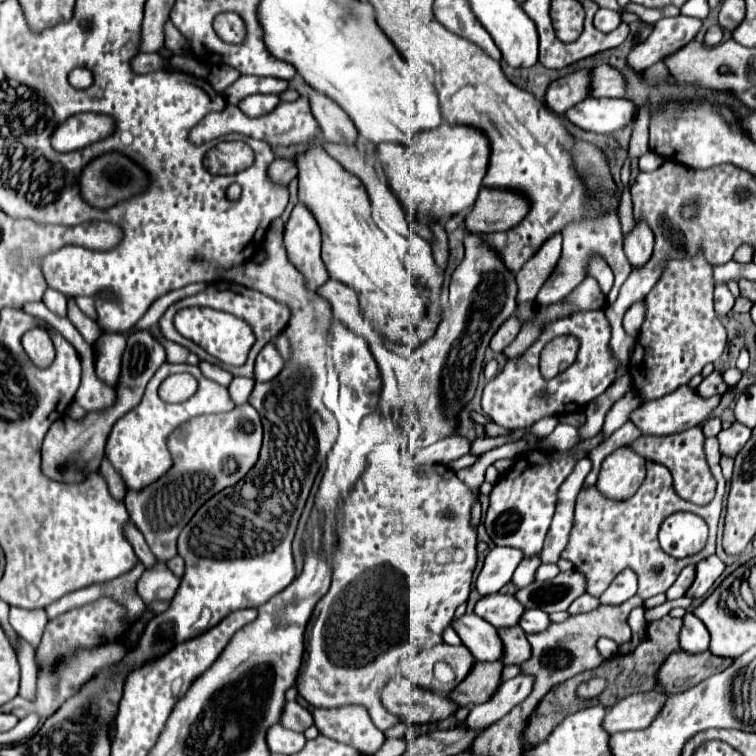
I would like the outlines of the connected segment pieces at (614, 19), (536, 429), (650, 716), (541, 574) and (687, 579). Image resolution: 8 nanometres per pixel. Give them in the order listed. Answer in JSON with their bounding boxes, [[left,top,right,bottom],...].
[[594,9,620,33],[530,417,558,437],[604,689,668,733],[536,565,560,581],[666,565,696,599]]

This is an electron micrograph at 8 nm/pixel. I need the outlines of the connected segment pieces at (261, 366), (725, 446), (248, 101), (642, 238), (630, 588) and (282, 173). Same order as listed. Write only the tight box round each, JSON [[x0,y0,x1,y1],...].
[[254,343,284,381],[718,423,750,459],[238,95,280,117],[624,219,654,265],[600,569,636,605],[270,157,298,185]]

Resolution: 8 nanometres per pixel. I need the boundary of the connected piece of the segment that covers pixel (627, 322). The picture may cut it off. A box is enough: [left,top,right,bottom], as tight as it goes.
[624,301,644,329]

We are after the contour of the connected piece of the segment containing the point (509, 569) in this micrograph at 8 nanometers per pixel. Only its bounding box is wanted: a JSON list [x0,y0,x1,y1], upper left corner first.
[476,547,522,595]

